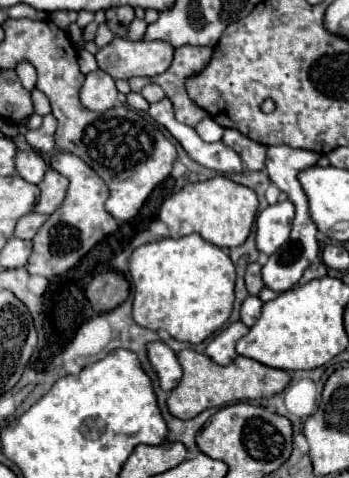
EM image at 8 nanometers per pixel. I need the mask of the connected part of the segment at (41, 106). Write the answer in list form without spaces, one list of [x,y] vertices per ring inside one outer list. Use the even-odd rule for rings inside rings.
[[[33,89],[33,91],[31,91],[31,97],[33,97],[35,111],[37,111],[39,115],[47,115],[47,113],[51,111],[51,107],[49,107],[49,99],[47,99],[39,89]]]

